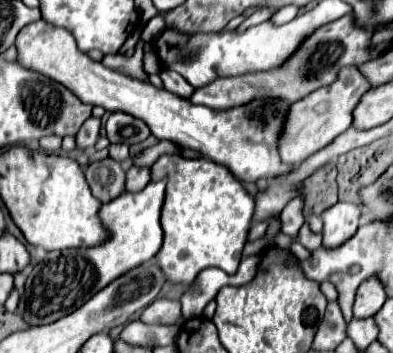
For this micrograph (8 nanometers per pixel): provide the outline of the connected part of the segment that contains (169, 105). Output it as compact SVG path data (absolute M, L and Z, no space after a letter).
M43 19L33 21L19 31L17 49L17 61L23 67L63 83L83 103L101 105L107 111L121 111L143 119L157 139L171 141L183 149L199 151L203 157L225 165L241 181L255 183L259 179L277 179L297 169L297 165L287 165L279 157L279 141L291 105L287 99L255 99L225 111L193 105L189 99L159 89L149 81L133 79L121 71L109 69L99 61L89 59L77 49L77 43L69 31L49 25Z

